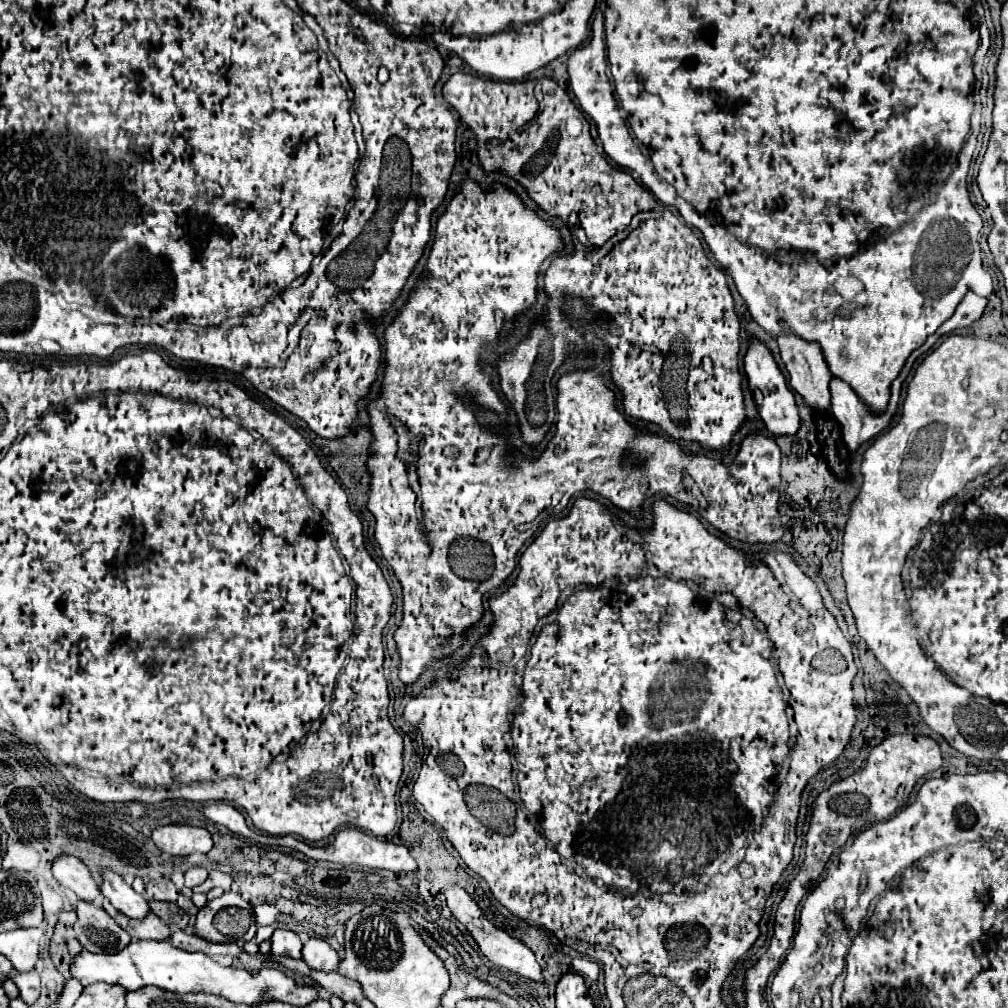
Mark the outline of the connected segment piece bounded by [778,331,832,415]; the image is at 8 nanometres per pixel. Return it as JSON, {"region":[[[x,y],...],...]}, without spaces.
{"region":[[[784,331],[784,335],[778,337],[778,345],[780,345],[780,357],[786,365],[786,371],[790,373],[790,385],[802,395],[804,403],[808,403],[808,407],[816,413],[822,415],[832,415],[832,397],[830,397],[830,381],[832,381],[832,373],[826,365],[826,361],[820,355],[820,349],[816,347],[816,343],[808,343],[800,337],[794,337],[792,333]]]}

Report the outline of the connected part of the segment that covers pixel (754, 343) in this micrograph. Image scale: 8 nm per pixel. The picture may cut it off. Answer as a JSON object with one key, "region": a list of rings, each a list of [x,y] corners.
{"region":[[[750,339],[750,349],[748,349],[746,359],[744,359],[744,371],[748,375],[748,383],[750,383],[750,389],[752,389],[754,397],[756,397],[756,391],[762,395],[762,397],[756,399],[756,403],[758,403],[758,415],[762,417],[766,429],[774,437],[796,435],[800,431],[800,415],[798,415],[798,407],[796,407],[794,395],[788,389],[786,379],[784,379],[780,367],[776,365],[772,353],[758,339]]]}

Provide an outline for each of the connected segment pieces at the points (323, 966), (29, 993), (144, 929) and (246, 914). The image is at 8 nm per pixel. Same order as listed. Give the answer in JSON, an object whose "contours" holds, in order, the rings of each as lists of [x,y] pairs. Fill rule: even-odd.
{"contours":[[[[310,937],[304,943],[302,957],[304,963],[314,971],[338,971],[340,965],[338,953],[324,939],[316,939],[316,937]]],[[[28,971],[28,973],[16,973],[14,983],[20,989],[20,999],[26,1005],[36,1003],[36,999],[40,997],[40,977],[36,971]]],[[[148,913],[146,919],[142,919],[140,923],[132,923],[132,919],[124,919],[118,917],[120,927],[124,927],[134,939],[152,939],[152,941],[164,941],[170,939],[170,927],[166,923],[162,923],[156,915]]],[[[228,891],[222,897],[208,901],[198,911],[194,929],[196,929],[198,937],[202,937],[206,941],[212,941],[212,943],[240,943],[244,939],[244,935],[250,931],[252,923],[254,923],[254,915],[252,915],[250,903],[246,903],[238,893]]]]}

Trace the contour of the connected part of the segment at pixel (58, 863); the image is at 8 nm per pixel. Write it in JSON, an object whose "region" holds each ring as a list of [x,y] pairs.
{"region":[[[60,855],[52,865],[52,873],[60,885],[74,891],[82,901],[88,901],[88,903],[98,901],[100,887],[94,881],[94,877],[90,875],[88,867],[80,859]]]}

